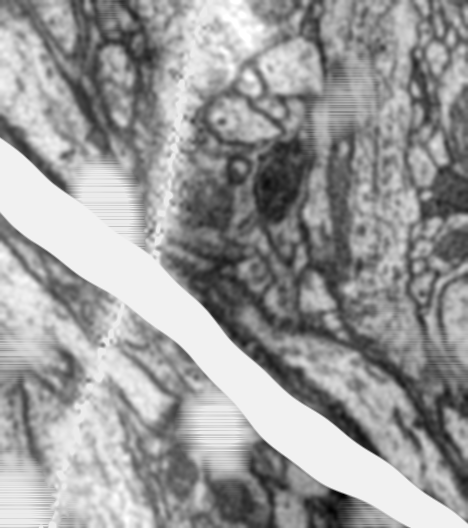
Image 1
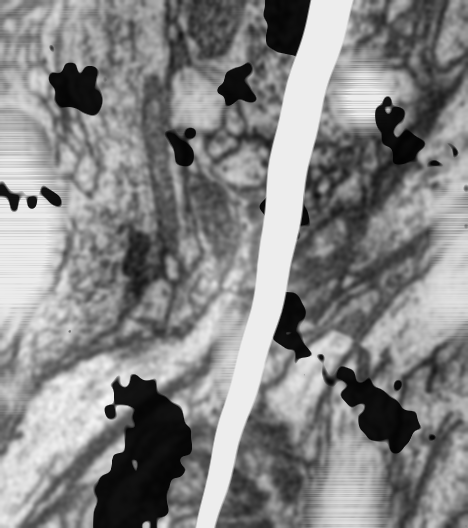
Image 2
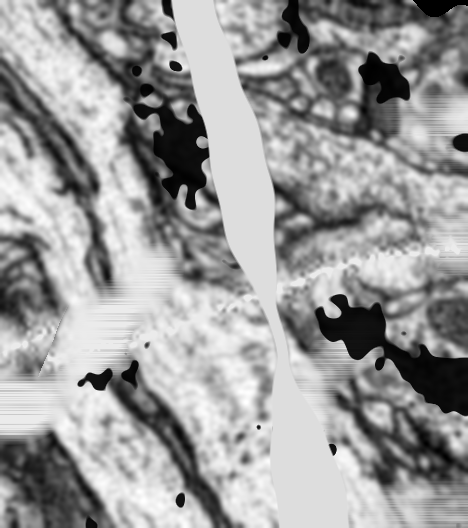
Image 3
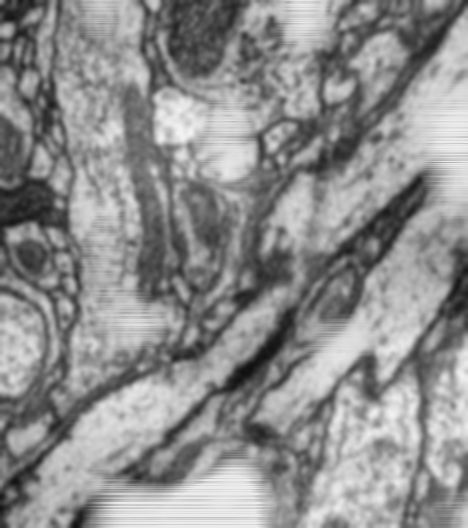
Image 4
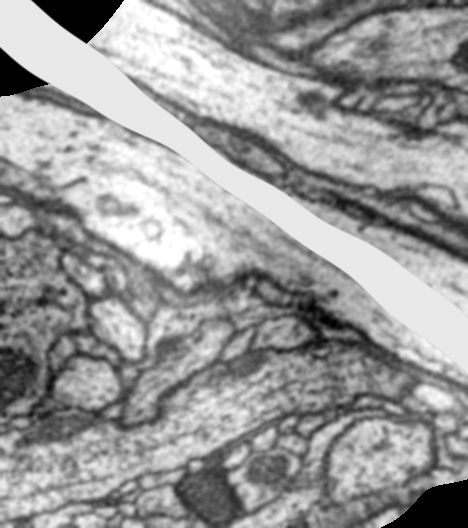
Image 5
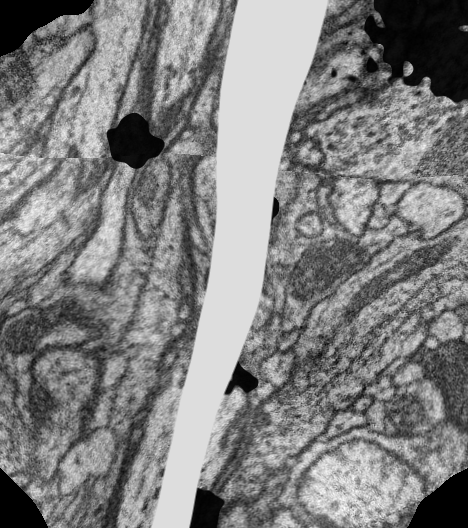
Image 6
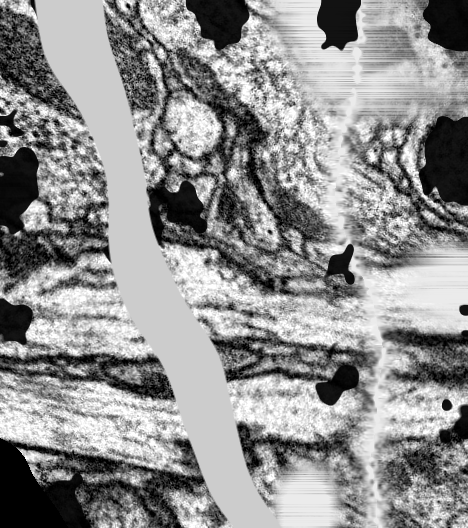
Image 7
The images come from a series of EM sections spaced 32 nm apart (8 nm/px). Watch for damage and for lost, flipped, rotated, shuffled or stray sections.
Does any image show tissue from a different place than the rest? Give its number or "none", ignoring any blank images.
none

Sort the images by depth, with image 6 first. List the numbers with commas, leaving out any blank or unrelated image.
6, 1, 2, 4, 7, 5, 3

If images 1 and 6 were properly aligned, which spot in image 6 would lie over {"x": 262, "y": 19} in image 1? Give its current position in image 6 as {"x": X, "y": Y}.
{"x": 413, "y": 169}

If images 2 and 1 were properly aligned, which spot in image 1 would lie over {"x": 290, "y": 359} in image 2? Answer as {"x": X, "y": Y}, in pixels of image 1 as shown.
{"x": 148, "y": 369}

